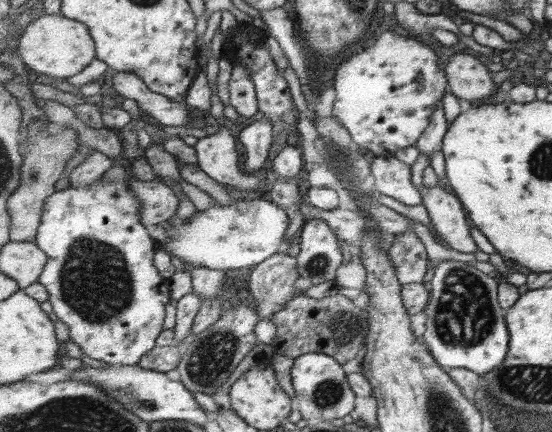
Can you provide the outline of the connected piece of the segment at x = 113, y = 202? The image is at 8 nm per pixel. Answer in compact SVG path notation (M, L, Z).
M98 178L89 186L74 187L70 185L60 191L55 191L49 198L47 206L44 208L44 216L41 221L39 234L36 243L47 253L48 263L40 276L40 283L45 285L50 294L50 304L58 320L66 324L69 328L69 338L75 342L87 357L97 361L108 363L109 365L137 365L147 355L150 350L157 346L155 340L159 334L165 330L165 308L171 299L171 290L167 284L168 279L159 274L159 270L153 264L155 250L158 247L157 241L149 236L147 228L142 223L141 218L142 202L130 187L129 180L107 182L105 178Z

